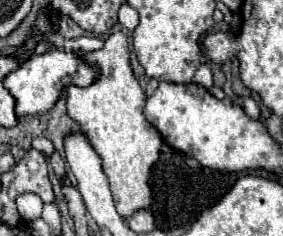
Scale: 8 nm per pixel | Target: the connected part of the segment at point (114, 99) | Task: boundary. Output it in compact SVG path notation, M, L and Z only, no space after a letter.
M122 31L112 33L106 39L106 45L94 53L82 53L84 59L90 59L100 67L100 79L92 87L68 87L68 115L78 121L80 129L86 133L88 141L102 157L102 169L110 179L110 191L116 203L116 211L122 219L132 217L136 211L150 207L152 187L150 171L160 157L162 137L144 117L146 95L140 89L128 57L128 39Z

